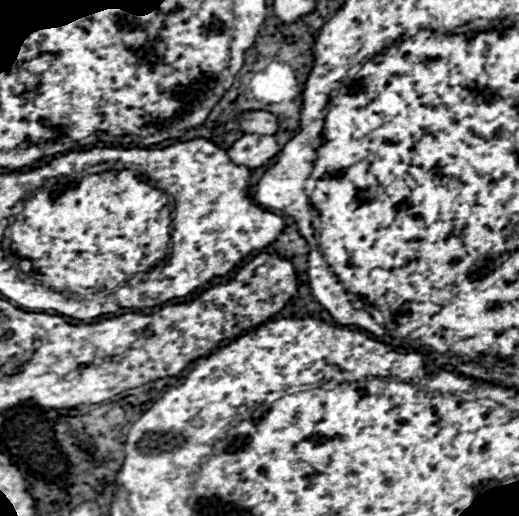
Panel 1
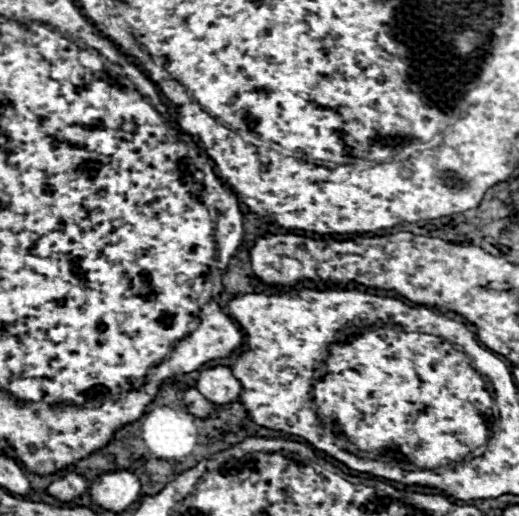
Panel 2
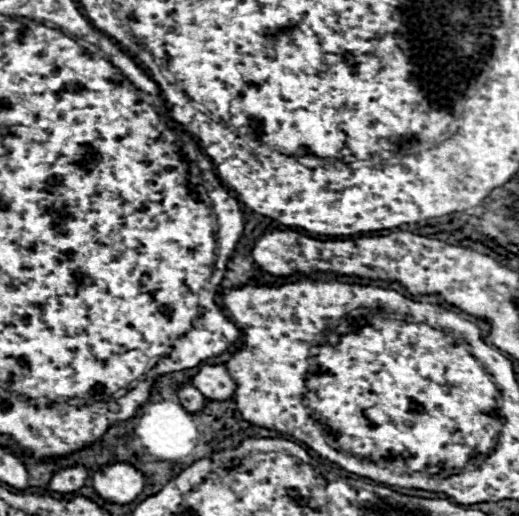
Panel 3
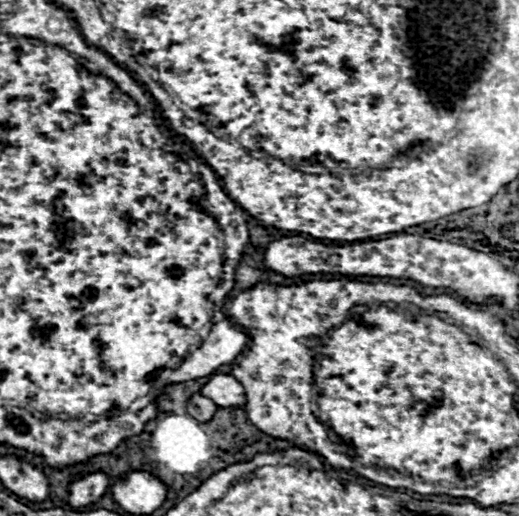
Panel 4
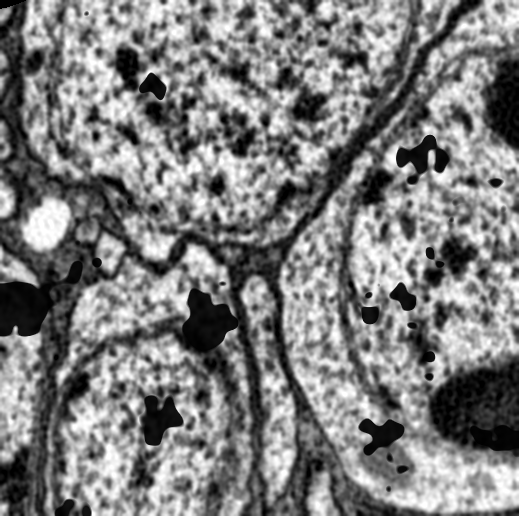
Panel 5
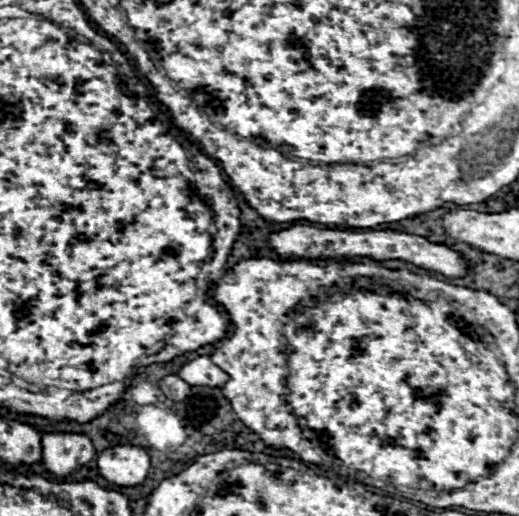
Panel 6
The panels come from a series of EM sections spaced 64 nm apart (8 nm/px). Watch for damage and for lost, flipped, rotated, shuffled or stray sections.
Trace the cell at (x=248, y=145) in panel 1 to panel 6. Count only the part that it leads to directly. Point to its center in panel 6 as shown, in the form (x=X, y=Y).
(x=202, y=371)

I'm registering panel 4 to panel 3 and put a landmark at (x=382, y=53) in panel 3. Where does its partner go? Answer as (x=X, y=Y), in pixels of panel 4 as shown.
(x=380, y=57)

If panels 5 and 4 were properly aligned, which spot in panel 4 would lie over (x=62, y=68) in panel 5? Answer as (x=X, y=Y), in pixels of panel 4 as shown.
(x=30, y=397)

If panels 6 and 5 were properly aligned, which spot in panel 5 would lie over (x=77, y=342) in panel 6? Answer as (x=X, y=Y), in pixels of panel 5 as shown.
(x=110, y=119)

